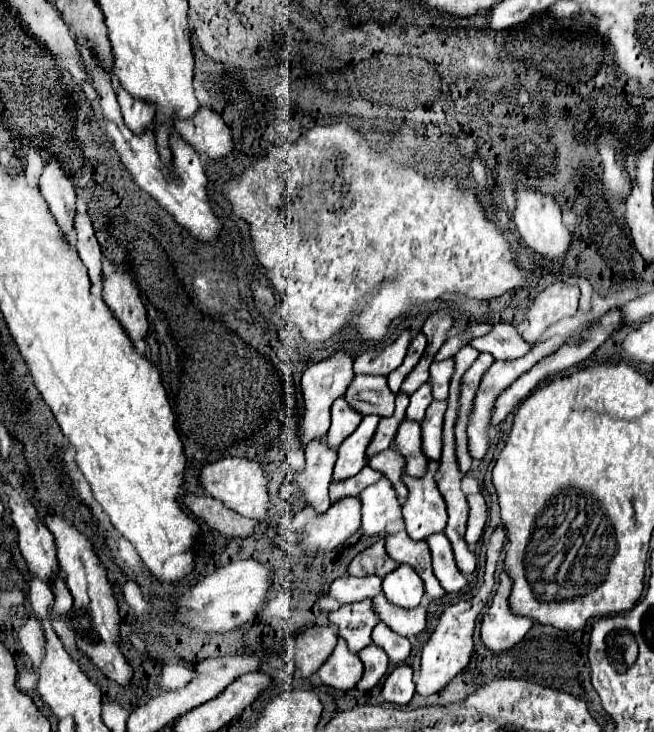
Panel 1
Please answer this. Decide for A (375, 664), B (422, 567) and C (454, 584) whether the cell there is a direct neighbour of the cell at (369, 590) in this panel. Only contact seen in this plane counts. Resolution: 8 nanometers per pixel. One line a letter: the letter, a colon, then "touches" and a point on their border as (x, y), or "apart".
A: apart
B: apart
C: apart

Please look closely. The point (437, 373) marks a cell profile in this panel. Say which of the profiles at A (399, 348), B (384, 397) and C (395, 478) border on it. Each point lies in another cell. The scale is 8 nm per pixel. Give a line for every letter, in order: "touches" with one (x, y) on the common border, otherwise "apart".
A: apart
B: apart
C: apart

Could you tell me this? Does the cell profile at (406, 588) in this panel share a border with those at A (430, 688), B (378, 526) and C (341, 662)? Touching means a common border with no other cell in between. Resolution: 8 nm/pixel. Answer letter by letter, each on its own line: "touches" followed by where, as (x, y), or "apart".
A: apart
B: apart
C: apart

